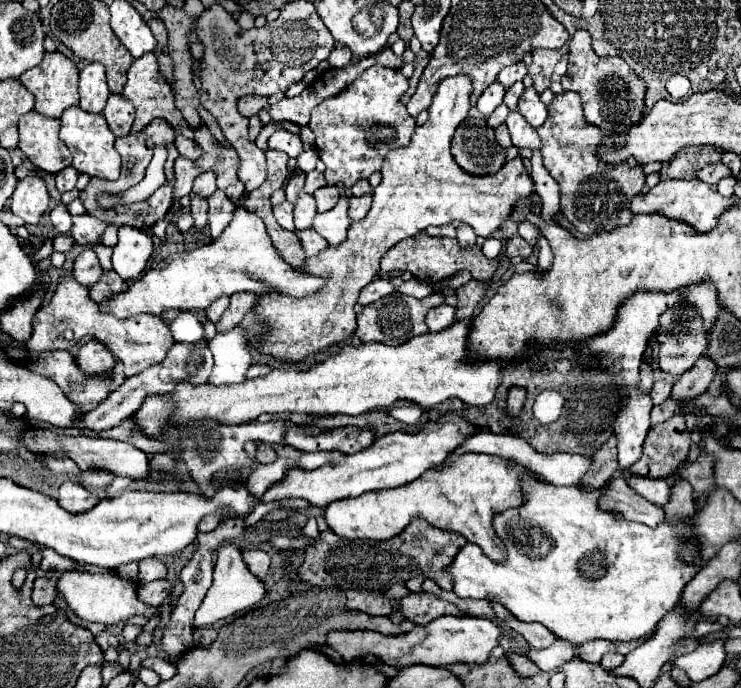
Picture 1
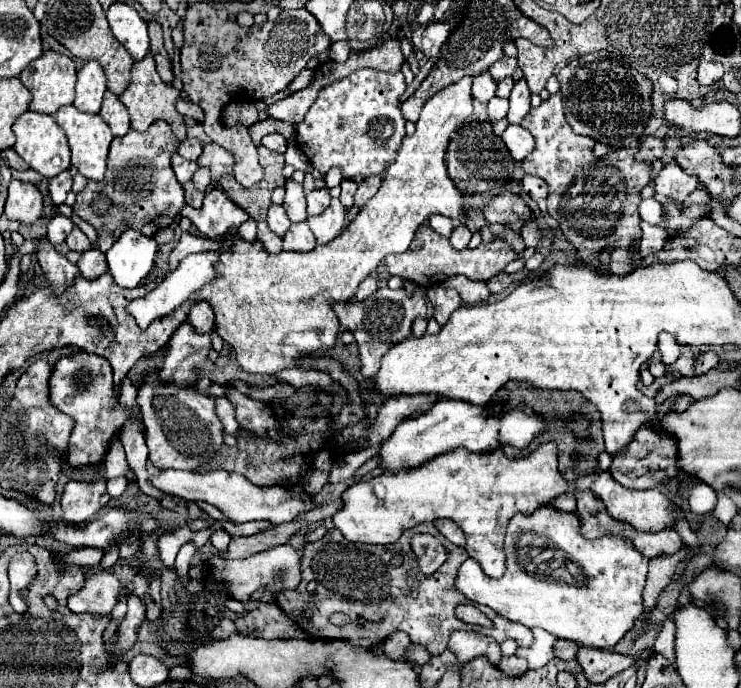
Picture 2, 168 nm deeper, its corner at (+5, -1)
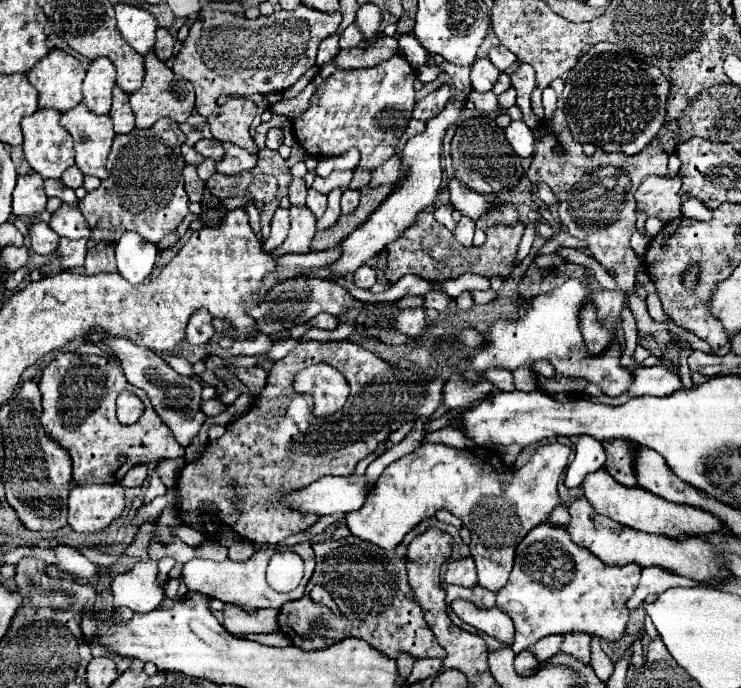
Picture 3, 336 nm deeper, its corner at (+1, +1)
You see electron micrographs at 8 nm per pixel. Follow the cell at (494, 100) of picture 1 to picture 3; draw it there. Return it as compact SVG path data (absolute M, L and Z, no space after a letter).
M479 59L471 67L471 87L479 93L491 91L491 87L497 81L499 73L501 71L489 59Z

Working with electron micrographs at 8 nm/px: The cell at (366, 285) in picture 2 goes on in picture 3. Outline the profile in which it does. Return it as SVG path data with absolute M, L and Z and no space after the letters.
M361 265L361 267L355 271L353 279L355 279L353 283L355 283L359 289L371 289L371 287L377 283L375 271L373 271L369 265Z

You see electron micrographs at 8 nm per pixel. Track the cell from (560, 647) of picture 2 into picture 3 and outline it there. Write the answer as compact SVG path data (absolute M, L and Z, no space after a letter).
M549 635L549 637L541 639L541 641L537 641L531 647L531 651L535 653L537 661L545 661L551 655L557 655L561 651L561 643L563 643L563 635Z

